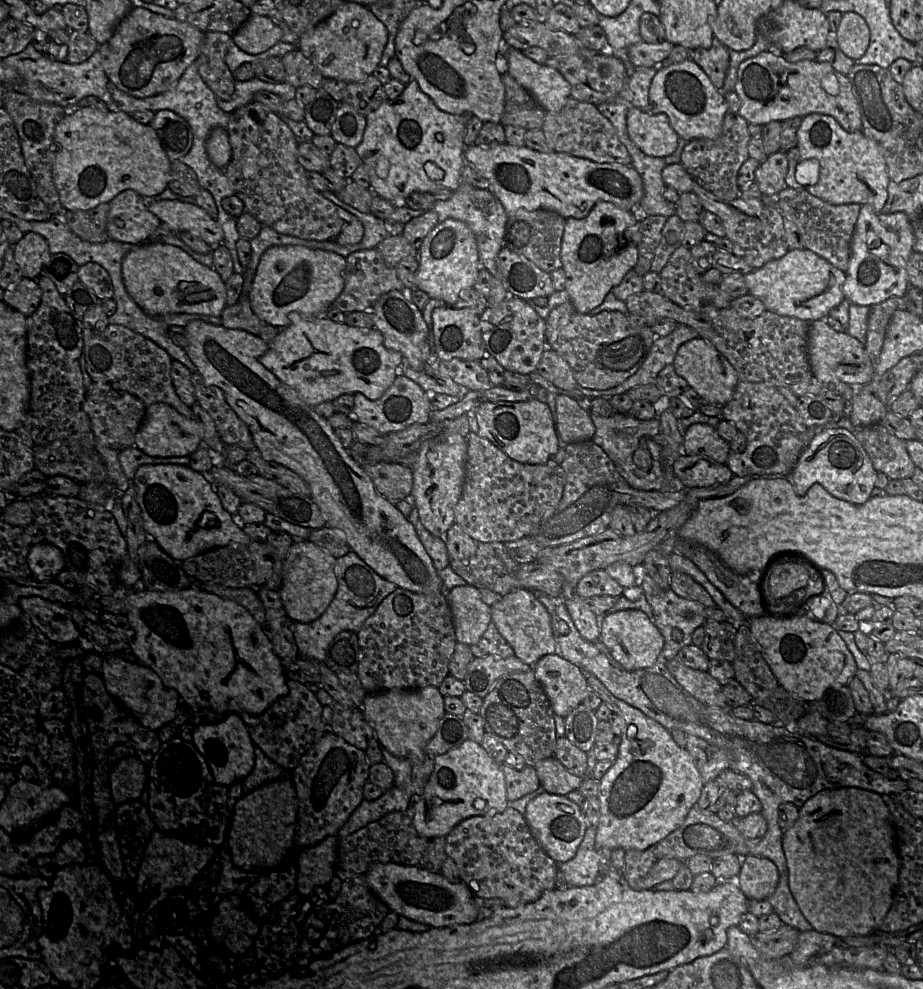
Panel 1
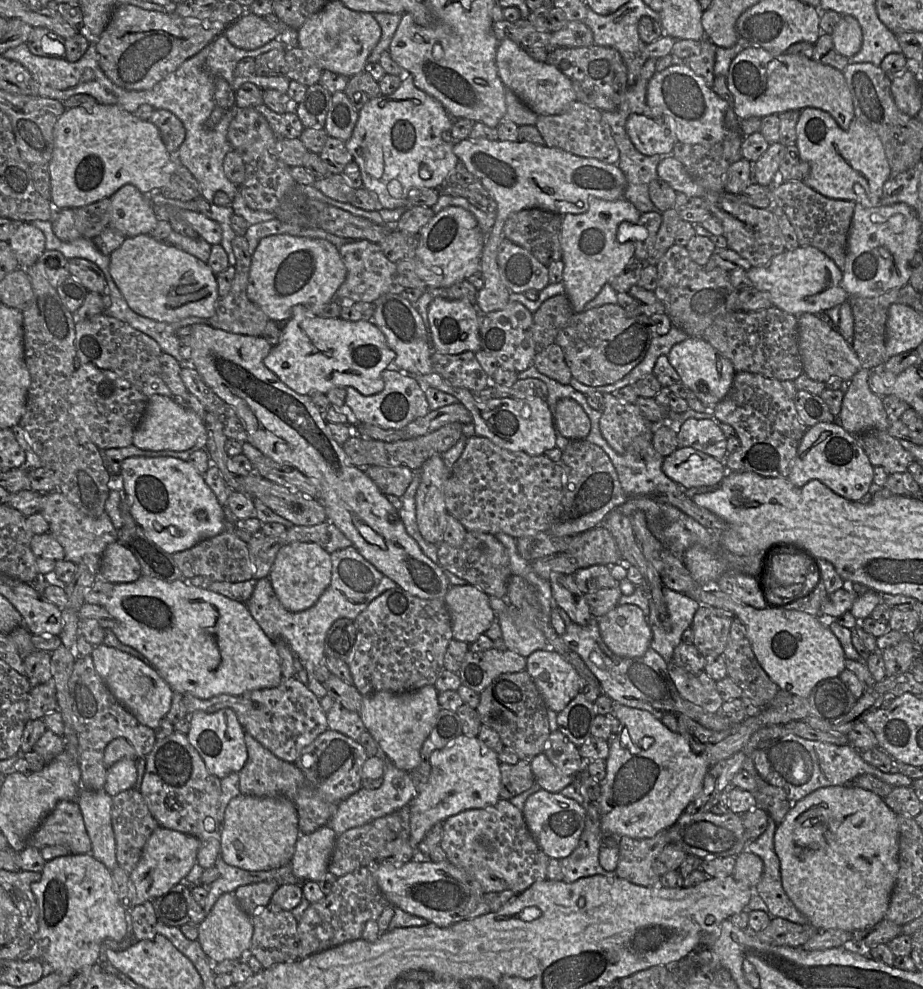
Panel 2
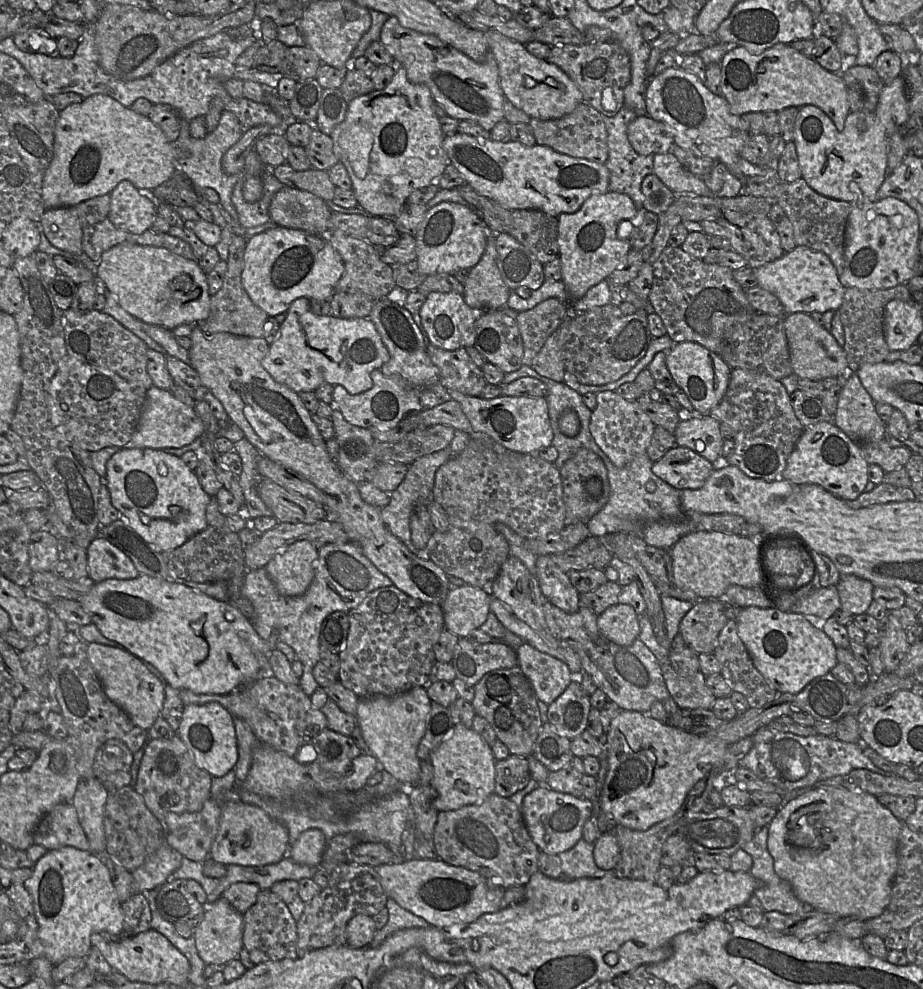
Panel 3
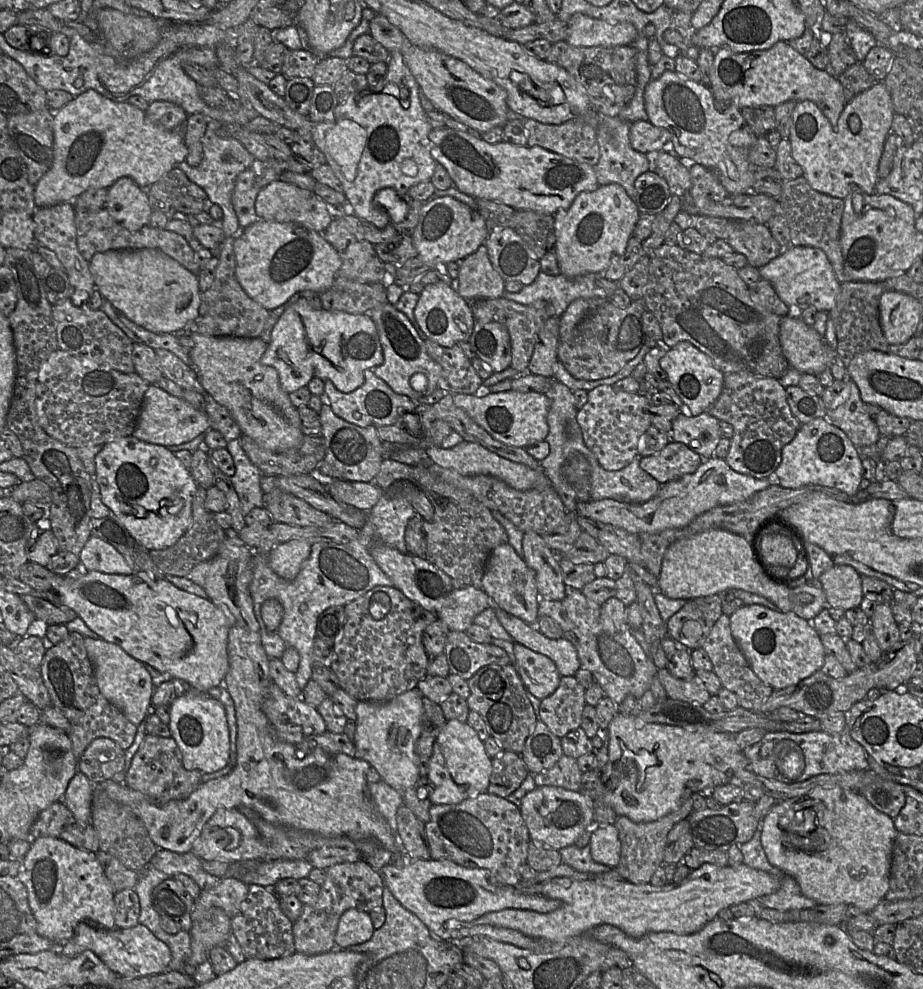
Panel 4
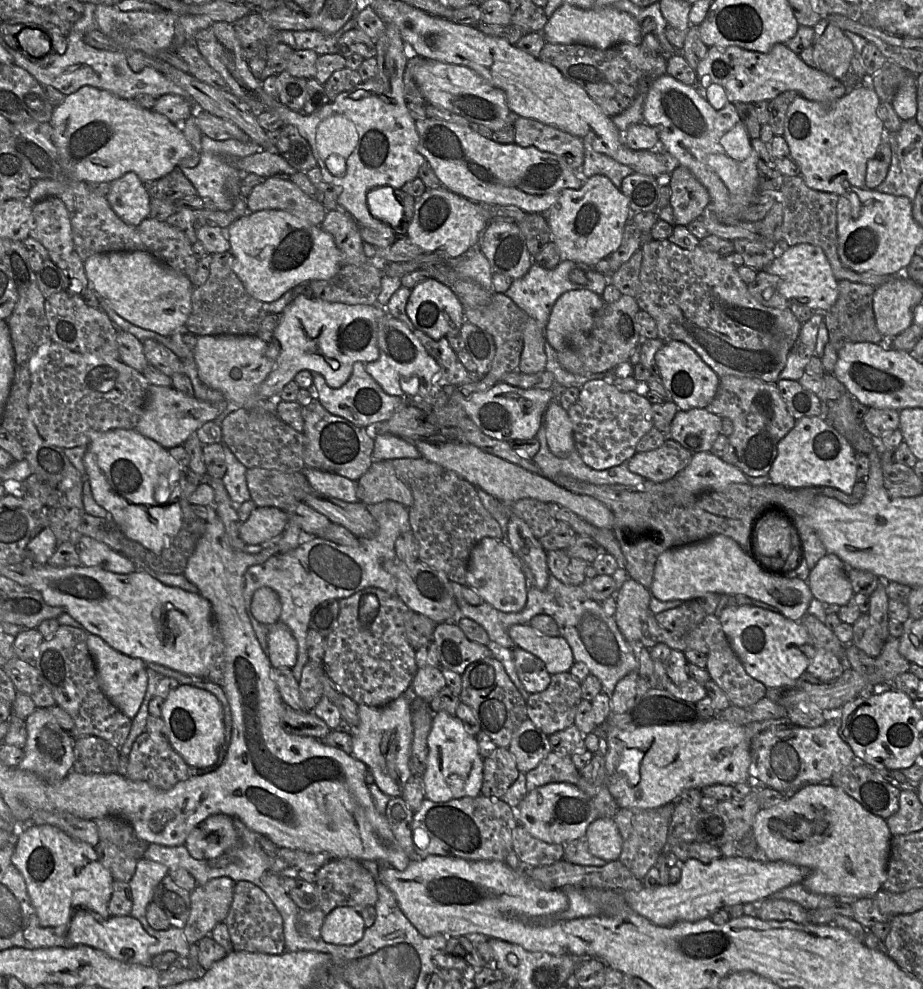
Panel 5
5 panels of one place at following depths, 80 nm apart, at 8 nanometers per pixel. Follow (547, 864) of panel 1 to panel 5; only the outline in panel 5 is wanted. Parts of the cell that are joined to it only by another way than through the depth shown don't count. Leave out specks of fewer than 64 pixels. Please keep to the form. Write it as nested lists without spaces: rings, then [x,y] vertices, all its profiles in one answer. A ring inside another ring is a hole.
[[[462,797],[446,802],[425,798],[413,816],[413,841],[420,858],[429,855],[505,863],[512,848],[516,811],[497,797]]]

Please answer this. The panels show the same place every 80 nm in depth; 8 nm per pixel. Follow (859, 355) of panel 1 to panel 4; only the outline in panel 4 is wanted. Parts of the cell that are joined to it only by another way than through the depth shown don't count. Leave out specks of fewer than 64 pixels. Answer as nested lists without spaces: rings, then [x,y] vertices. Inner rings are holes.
[[[799,316],[783,317],[780,343],[789,365],[801,373],[818,375],[838,356],[823,336]]]

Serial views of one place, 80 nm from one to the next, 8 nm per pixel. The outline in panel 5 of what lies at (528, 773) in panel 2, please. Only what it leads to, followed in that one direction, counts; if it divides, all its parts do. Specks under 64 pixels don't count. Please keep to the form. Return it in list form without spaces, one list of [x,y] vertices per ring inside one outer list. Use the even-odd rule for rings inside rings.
[[[497,747],[483,760],[483,782],[480,794],[501,798],[517,780],[520,771],[515,757],[507,748]]]

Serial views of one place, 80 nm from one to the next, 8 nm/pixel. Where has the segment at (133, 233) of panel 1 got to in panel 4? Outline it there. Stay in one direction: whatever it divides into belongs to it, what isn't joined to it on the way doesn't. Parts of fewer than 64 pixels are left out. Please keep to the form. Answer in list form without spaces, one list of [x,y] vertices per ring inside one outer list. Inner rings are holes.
[[[122,177],[108,188],[106,209],[129,231],[150,225],[153,208],[144,188],[132,178]]]

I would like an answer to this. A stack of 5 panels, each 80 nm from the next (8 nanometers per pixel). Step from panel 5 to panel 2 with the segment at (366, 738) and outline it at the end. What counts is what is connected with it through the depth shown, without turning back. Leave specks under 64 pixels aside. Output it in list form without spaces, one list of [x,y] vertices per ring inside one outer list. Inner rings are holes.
[[[434,685],[401,694],[378,692],[363,696],[360,716],[366,731],[377,742],[380,750],[401,770],[412,772],[422,761],[421,748],[429,736],[441,710],[438,690]]]

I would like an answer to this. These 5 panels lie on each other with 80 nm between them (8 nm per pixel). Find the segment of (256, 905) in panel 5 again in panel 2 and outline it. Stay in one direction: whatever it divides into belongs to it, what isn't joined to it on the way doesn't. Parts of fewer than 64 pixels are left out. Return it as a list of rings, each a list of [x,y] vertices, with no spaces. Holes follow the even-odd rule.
[[[270,903],[250,916],[254,931],[249,953],[264,969],[299,960],[298,922],[291,911]]]

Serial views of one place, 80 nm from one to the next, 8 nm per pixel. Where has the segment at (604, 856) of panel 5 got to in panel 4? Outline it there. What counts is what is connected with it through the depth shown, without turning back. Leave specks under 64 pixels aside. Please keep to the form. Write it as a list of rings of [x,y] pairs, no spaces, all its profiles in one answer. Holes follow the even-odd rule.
[[[614,824],[592,827],[590,851],[595,862],[611,869],[617,867],[621,856],[621,842]]]

